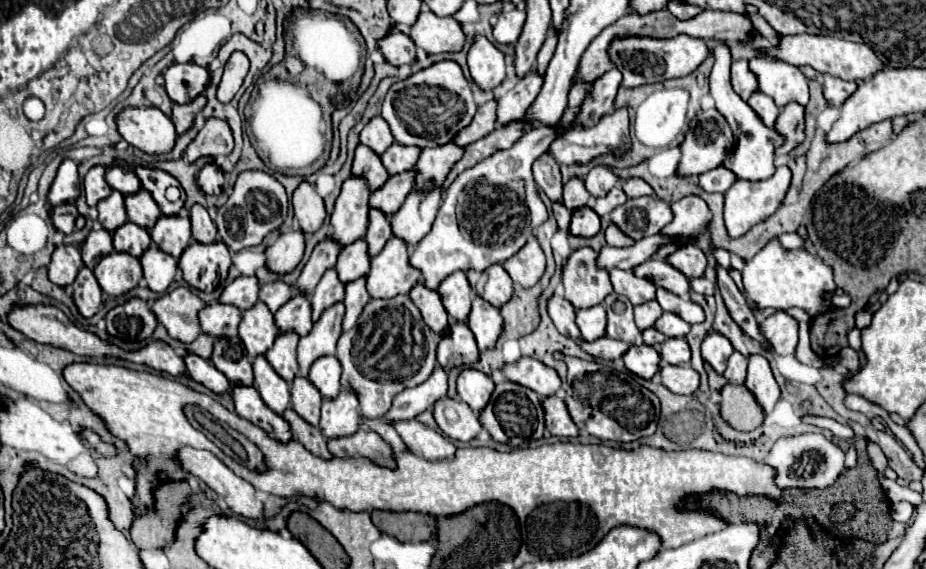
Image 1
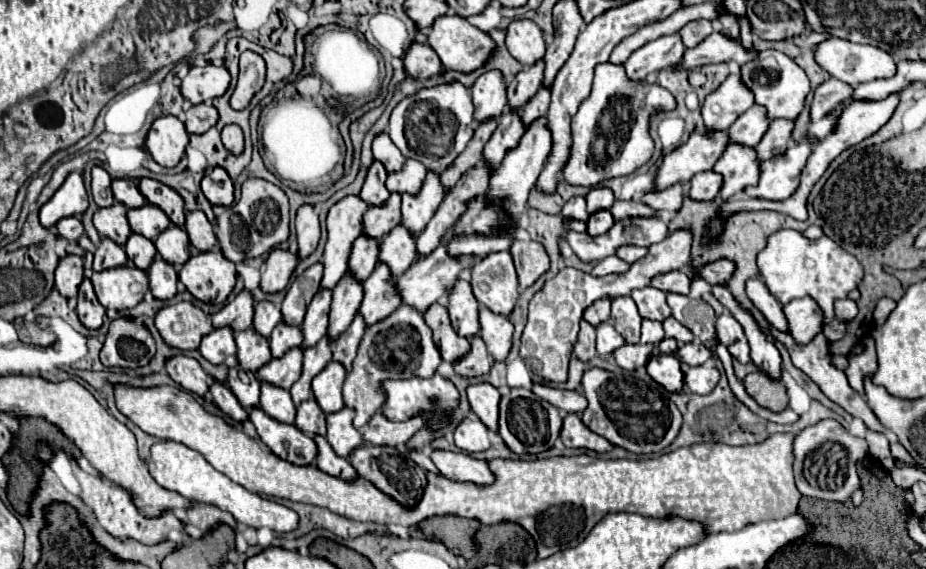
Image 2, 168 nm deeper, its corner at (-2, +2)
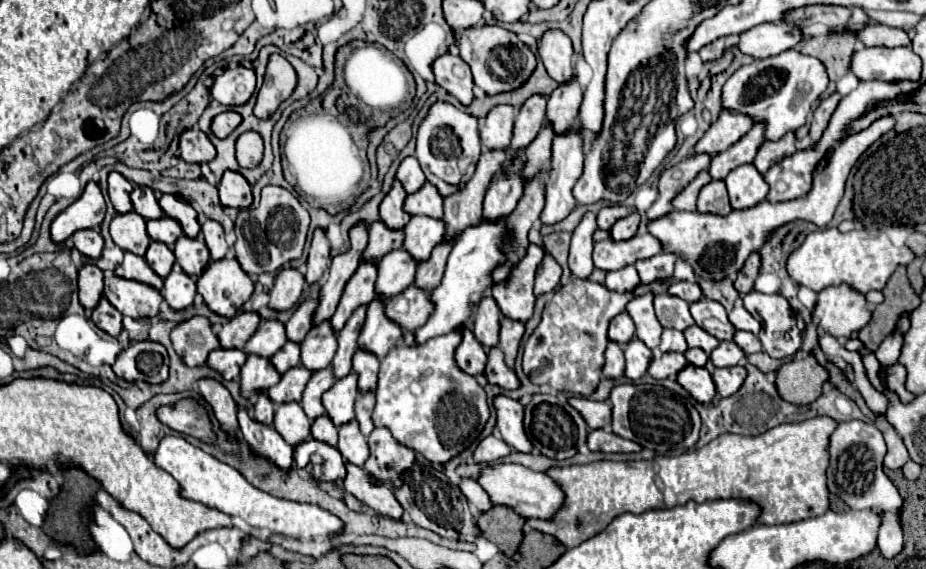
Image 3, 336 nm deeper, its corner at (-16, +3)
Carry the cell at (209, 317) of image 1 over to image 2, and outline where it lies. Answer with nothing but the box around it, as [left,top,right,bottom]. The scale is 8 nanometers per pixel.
[200,327,236,365]

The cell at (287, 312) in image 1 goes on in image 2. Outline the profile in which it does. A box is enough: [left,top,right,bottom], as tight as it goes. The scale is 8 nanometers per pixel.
[270,323,302,357]

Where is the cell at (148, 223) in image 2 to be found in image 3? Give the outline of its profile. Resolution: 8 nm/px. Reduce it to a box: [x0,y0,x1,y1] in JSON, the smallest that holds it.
[146,216,182,248]

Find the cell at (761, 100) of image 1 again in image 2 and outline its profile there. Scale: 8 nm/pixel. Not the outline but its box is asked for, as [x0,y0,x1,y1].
[728,105,768,145]

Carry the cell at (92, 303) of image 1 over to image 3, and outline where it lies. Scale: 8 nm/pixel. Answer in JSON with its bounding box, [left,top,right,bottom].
[92,296,122,336]

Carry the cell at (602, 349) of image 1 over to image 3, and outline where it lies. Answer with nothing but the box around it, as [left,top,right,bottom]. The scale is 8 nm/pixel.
[648,352,686,380]

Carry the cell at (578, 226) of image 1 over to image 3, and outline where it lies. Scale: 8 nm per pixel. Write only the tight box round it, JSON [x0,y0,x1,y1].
[610,212,640,240]

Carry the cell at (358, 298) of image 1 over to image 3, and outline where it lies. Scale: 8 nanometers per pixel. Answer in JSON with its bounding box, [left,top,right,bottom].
[352,348,380,392]

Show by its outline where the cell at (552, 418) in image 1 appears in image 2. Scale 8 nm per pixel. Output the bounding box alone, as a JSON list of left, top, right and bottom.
[560,415,614,453]

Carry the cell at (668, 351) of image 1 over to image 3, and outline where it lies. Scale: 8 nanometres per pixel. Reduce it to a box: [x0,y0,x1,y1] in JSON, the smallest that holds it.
[710,342,744,366]

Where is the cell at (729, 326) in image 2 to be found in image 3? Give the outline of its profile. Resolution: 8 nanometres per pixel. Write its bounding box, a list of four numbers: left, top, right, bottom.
[728,306,760,334]

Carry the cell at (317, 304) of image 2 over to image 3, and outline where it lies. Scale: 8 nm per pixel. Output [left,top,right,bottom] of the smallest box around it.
[300,320,338,372]

